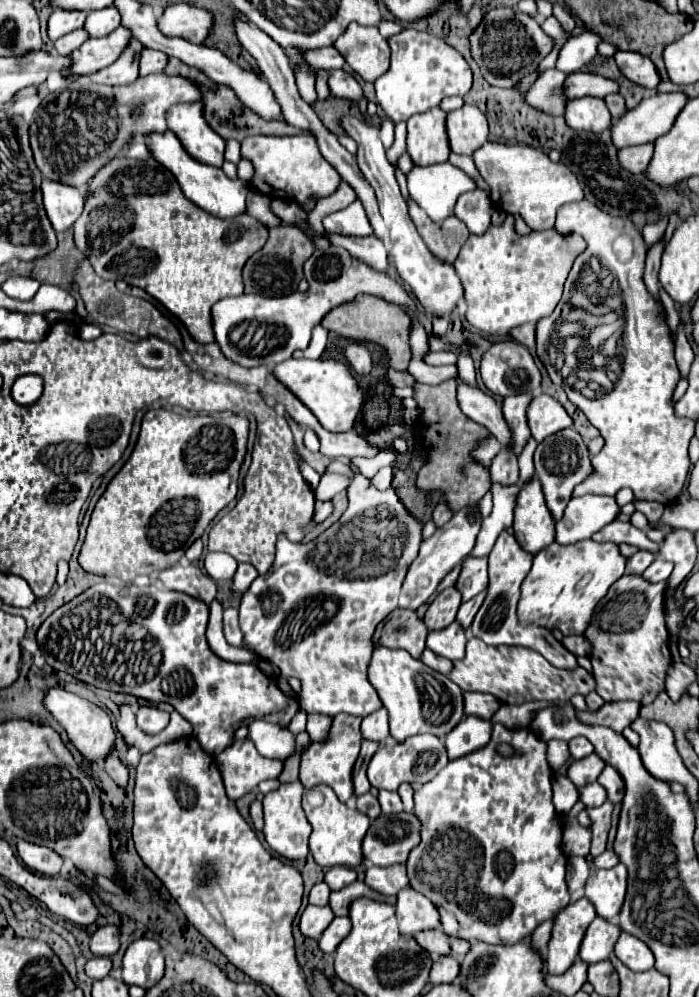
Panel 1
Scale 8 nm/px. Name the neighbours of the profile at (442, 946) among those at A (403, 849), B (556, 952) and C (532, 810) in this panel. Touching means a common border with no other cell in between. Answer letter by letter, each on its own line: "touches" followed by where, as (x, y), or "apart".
A: apart
B: apart
C: touches (444, 932)

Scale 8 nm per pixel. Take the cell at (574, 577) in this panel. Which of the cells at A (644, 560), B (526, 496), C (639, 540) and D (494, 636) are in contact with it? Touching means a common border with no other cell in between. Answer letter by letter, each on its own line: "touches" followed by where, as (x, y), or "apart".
A: touches (625, 565)
B: touches (543, 548)
C: touches (604, 542)
D: touches (519, 600)

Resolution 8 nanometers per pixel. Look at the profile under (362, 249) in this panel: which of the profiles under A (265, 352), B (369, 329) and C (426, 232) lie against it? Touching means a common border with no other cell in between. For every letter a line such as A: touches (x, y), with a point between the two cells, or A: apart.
A: touches (359, 258)
B: apart
C: apart

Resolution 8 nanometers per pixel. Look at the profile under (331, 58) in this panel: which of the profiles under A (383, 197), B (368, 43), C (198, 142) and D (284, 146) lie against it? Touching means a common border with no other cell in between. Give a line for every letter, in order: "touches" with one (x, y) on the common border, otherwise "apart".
A: apart
B: touches (340, 53)
C: apart
D: apart

